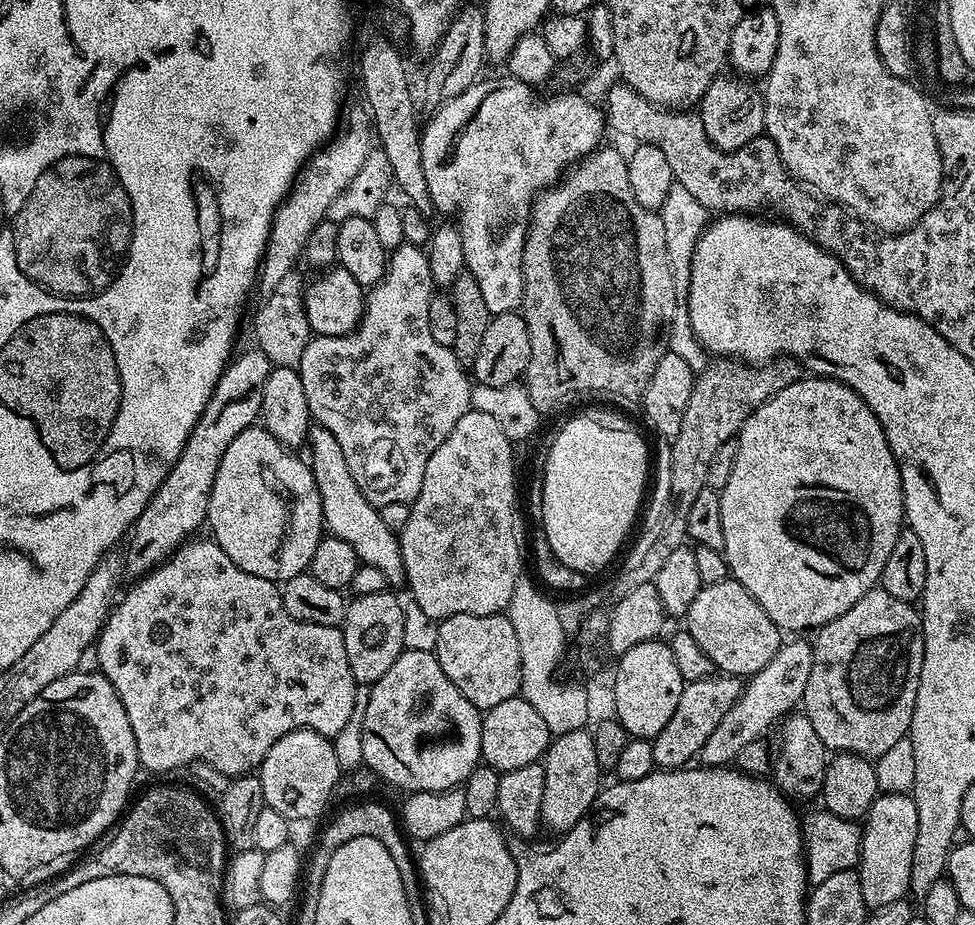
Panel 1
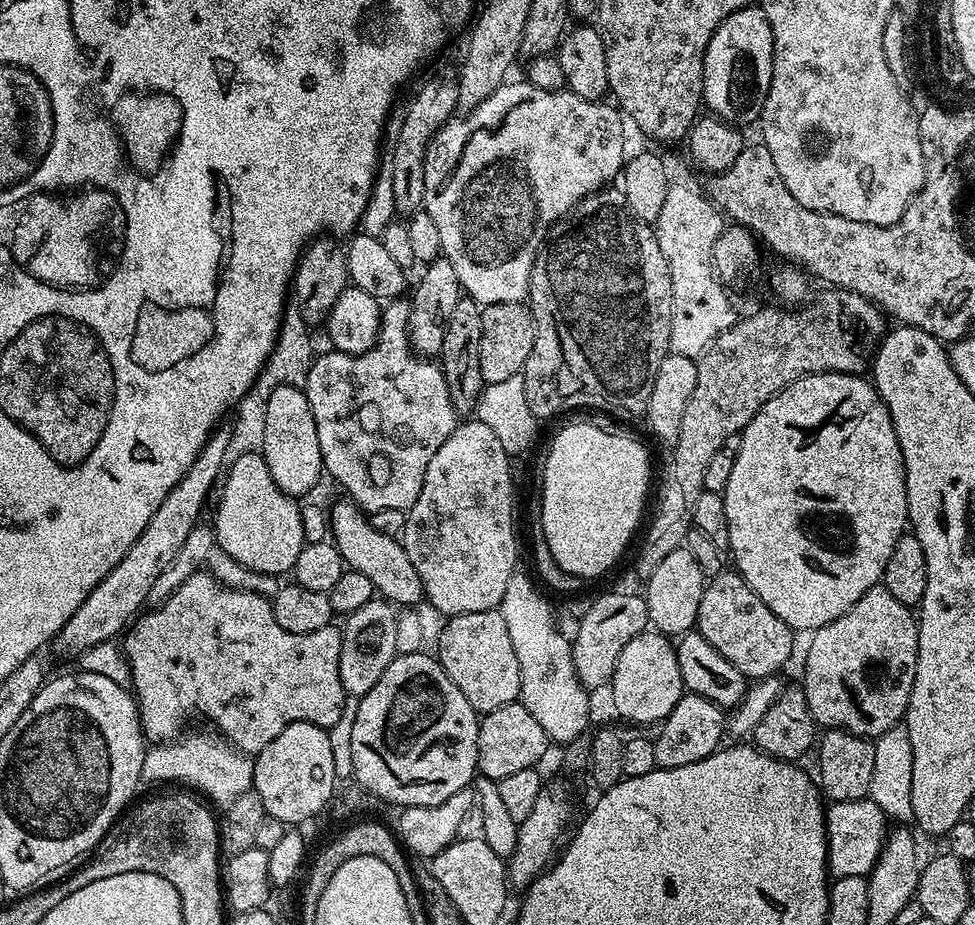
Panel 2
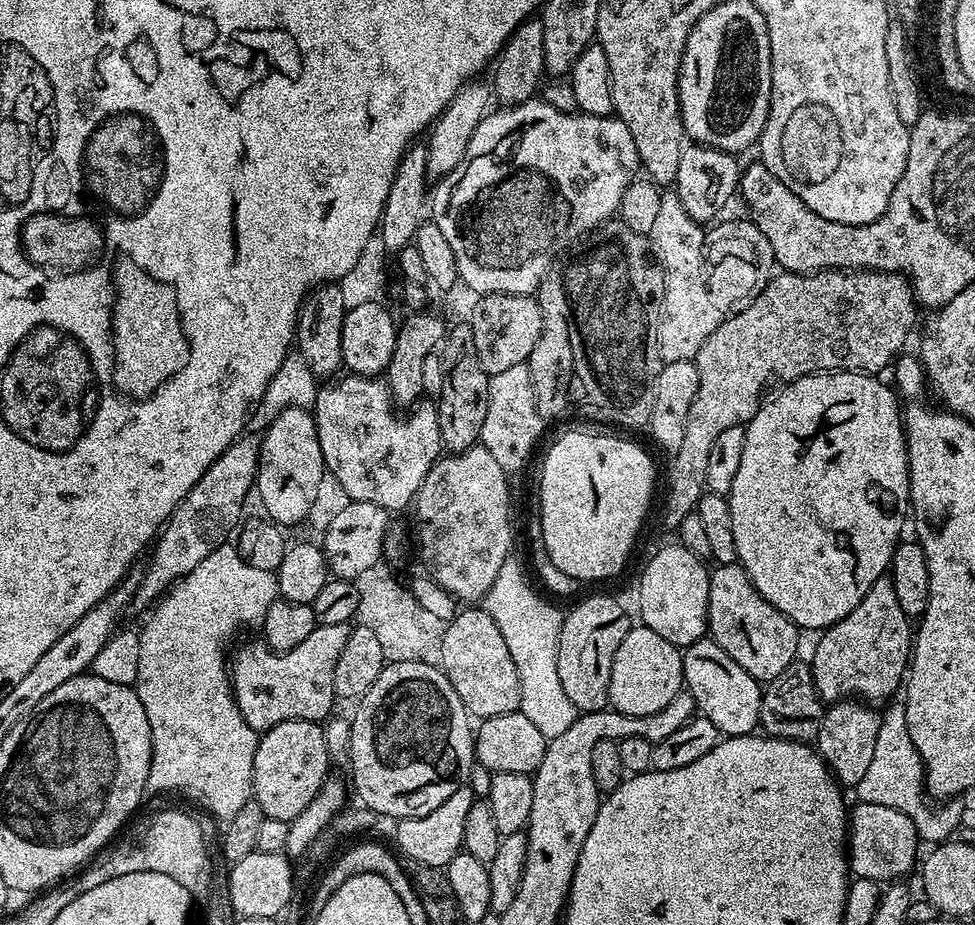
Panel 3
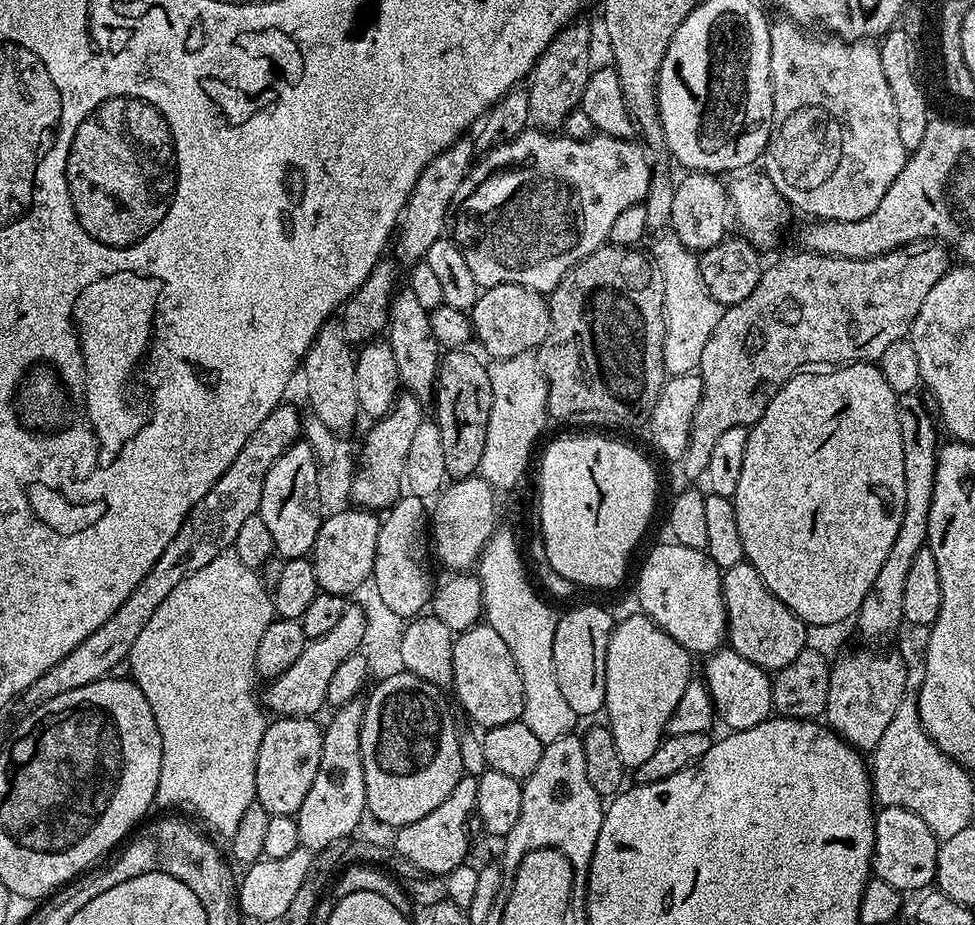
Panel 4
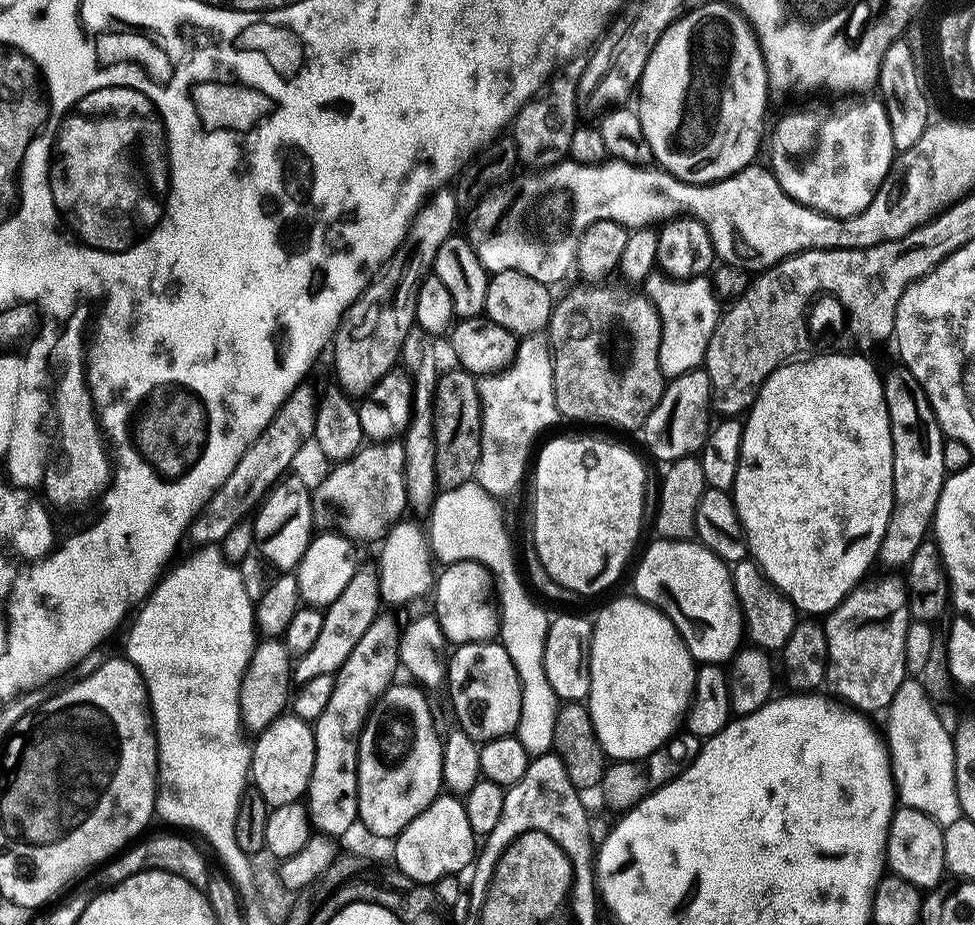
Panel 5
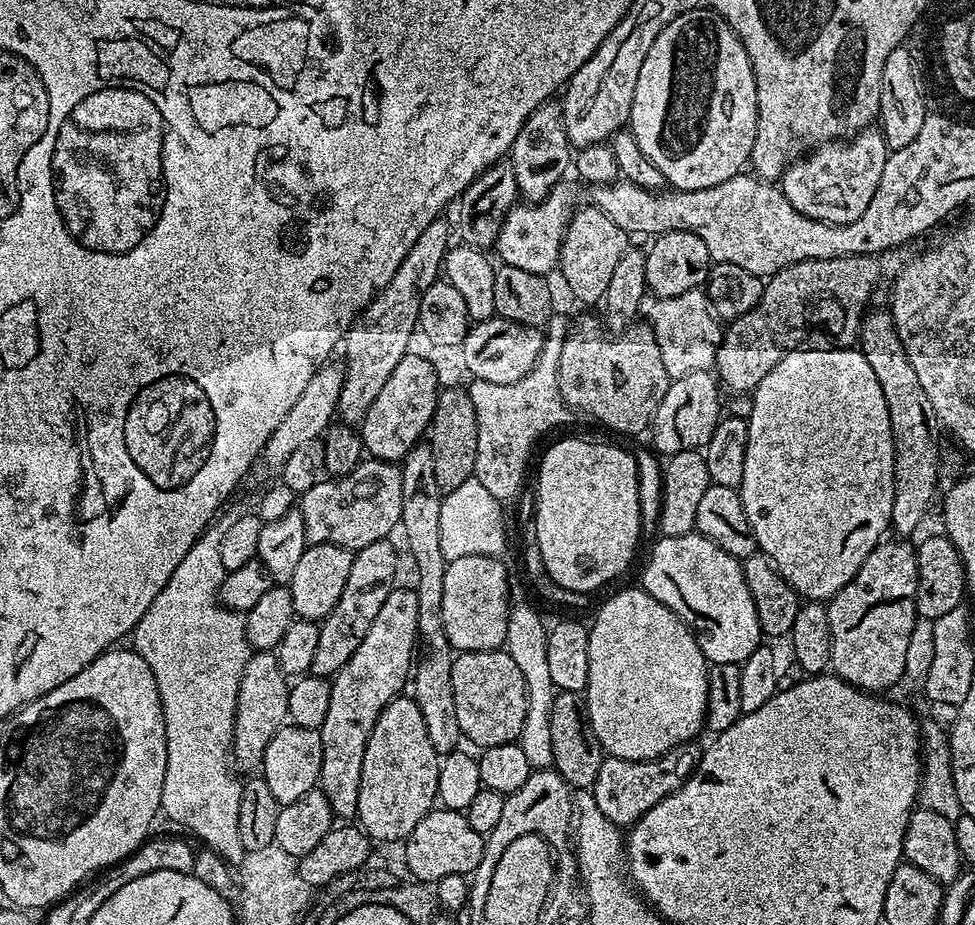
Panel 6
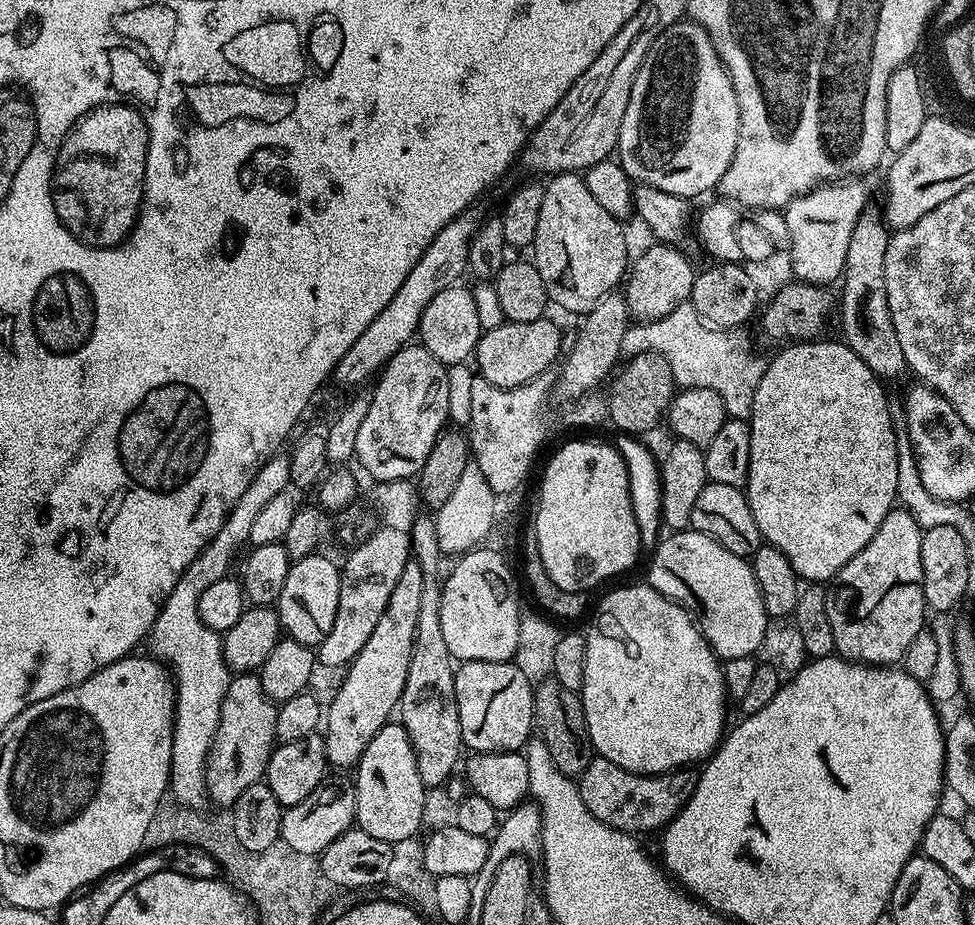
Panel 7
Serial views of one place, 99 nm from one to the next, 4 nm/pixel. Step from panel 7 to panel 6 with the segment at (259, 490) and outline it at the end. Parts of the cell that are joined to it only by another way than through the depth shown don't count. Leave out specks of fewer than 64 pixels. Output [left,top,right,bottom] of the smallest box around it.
[130,508,250,858]

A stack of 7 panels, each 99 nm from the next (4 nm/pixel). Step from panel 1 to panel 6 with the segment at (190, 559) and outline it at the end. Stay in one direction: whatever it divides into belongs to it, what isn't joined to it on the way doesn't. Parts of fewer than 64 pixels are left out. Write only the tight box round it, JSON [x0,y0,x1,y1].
[311,539,396,678]

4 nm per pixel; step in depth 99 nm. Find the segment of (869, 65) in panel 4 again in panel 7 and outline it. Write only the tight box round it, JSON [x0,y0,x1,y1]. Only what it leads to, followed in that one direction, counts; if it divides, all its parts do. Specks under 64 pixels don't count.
[782,178,869,286]

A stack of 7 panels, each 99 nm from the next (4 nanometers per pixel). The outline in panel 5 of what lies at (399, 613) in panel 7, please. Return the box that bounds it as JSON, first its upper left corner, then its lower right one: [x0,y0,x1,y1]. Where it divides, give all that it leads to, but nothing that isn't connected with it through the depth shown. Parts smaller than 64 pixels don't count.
[306,615,401,838]

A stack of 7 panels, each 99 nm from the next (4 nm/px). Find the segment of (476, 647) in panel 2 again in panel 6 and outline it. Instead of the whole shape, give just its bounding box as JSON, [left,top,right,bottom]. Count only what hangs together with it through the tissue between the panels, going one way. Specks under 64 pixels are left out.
[452,650,528,750]

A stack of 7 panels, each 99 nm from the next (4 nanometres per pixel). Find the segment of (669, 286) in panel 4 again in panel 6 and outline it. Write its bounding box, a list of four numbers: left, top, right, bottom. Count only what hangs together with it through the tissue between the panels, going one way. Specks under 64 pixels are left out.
[639,288,722,377]

